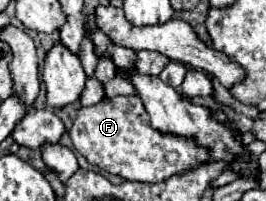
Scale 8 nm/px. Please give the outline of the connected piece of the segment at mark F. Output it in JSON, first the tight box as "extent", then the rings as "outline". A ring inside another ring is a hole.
{"extent":[69,97,205,183],"outline":[[[103,97],[97,105],[81,107],[73,127],[69,129],[75,149],[91,163],[107,173],[119,175],[127,181],[157,183],[175,173],[185,173],[205,159],[201,147],[189,147],[185,139],[173,139],[173,135],[161,135],[149,125],[149,115],[139,97]]]}

